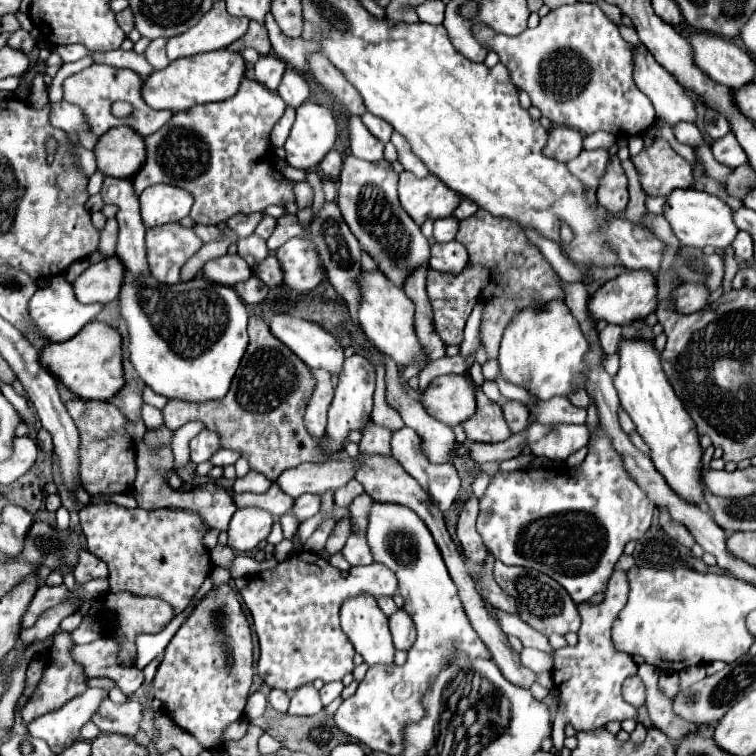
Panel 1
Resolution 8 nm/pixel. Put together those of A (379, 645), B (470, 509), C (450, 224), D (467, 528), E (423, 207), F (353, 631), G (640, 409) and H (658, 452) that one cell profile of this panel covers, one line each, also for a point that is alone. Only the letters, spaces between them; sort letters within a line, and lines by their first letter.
A F
B D
C
E
G H

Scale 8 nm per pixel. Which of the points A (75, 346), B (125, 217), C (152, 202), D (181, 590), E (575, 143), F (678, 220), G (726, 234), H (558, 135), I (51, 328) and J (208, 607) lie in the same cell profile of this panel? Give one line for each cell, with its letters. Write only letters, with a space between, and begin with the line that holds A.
A
B
C
D
E H
F G
I
J

